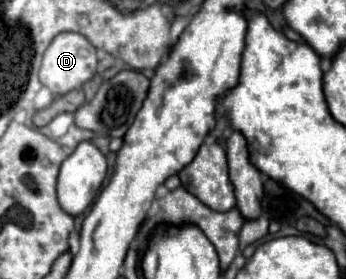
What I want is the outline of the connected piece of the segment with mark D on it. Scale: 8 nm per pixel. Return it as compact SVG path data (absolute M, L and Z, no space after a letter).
M62 32L52 40L48 50L44 52L42 68L40 68L40 82L46 88L50 88L54 96L64 96L70 90L82 88L82 84L94 76L96 64L98 64L96 48L84 36L74 34L74 32Z

